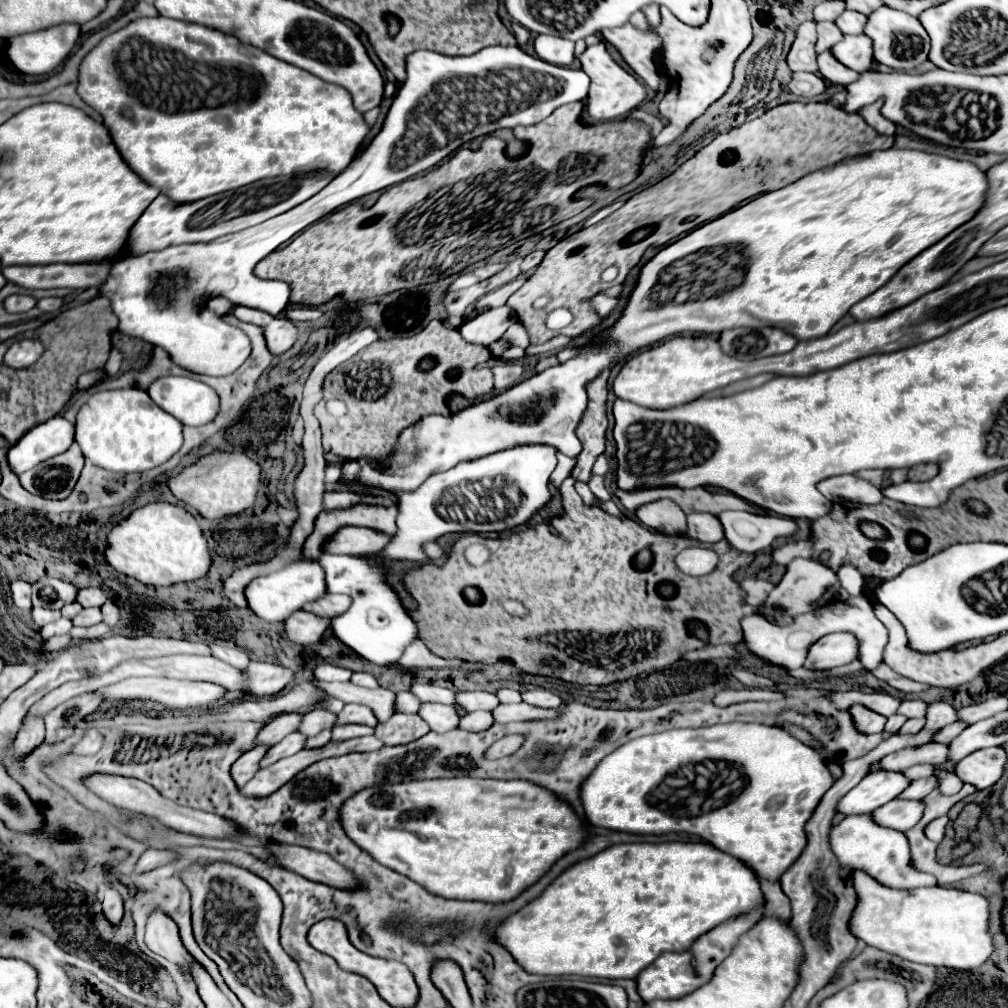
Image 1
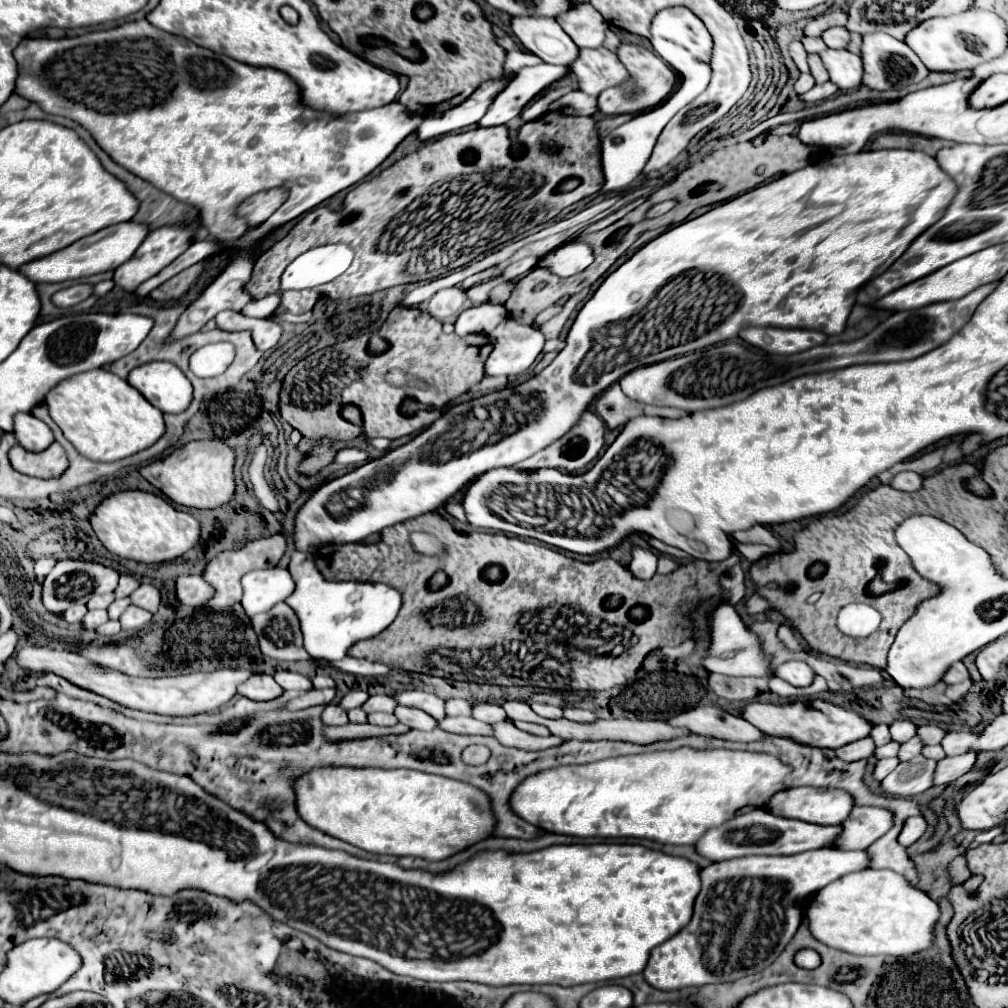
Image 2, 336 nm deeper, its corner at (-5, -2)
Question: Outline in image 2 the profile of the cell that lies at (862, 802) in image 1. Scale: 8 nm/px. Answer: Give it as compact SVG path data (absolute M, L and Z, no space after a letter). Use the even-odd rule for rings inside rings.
M789 788L769 802L767 810L783 818L795 818L811 824L841 824L855 808L855 800L845 790L827 788Z

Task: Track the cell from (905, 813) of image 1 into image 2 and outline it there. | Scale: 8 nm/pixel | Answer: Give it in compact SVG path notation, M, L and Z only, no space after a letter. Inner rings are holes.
M753 810L753 814L741 814L741 818L733 818L729 826L721 826L721 830L709 830L701 842L697 842L697 852L709 860L731 860L749 854L799 854L807 850L833 846L843 826L821 826L809 824L801 820L791 820L783 816L775 816L769 810Z

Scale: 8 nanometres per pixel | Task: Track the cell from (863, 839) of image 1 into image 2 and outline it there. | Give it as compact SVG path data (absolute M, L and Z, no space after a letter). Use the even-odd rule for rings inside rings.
M825 848L791 856L743 856L701 868L703 888L701 894L697 896L693 918L689 926L685 926L685 930L681 930L669 942L663 942L661 946L653 948L649 962L643 970L645 980L659 990L681 990L681 988L701 988L707 984L733 982L749 974L761 972L785 950L785 946L797 932L803 920L805 902L813 898L817 890L825 888L837 878L849 872L859 872L869 868L869 862L871 856L867 854L867 850Z

